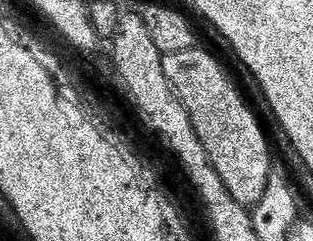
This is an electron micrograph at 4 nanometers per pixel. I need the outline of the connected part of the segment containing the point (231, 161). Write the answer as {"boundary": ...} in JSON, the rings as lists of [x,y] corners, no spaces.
{"boundary":[[[194,45],[183,53],[162,55],[161,60],[163,73],[167,73],[171,89],[183,109],[187,109],[209,164],[237,204],[252,209],[263,197],[269,175],[275,169],[275,163],[269,156],[269,139],[256,113],[245,104],[244,97],[237,92],[236,85],[229,80],[228,73],[211,52],[200,51],[200,46]]]}

